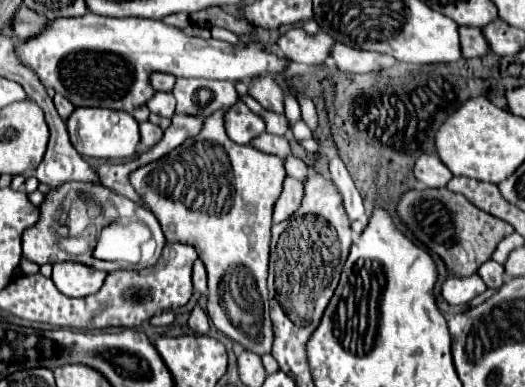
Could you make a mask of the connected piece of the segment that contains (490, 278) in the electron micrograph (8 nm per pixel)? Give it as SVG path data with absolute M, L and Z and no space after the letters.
M495 260L485 262L477 274L483 278L487 288L501 288L501 284L505 282L505 268L503 268L503 264L499 264Z

